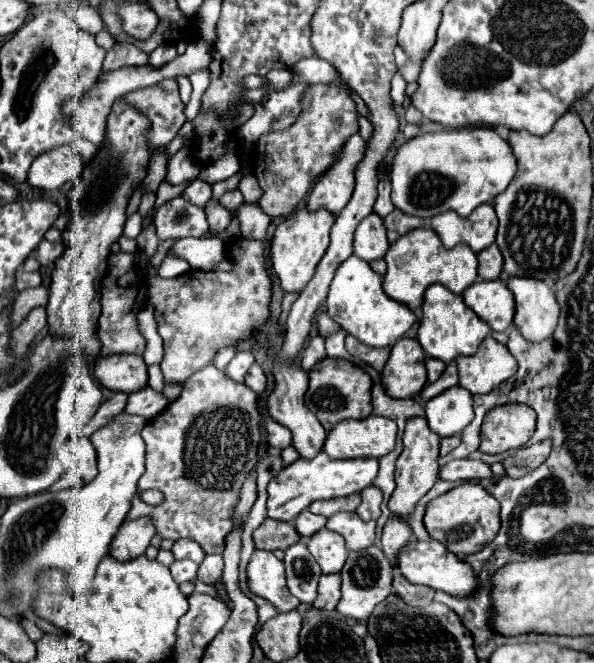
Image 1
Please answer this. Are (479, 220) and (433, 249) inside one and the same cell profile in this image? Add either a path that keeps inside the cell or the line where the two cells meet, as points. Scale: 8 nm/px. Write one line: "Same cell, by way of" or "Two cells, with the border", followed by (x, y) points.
Two cells, with the border (429, 225), (439, 235), (445, 248), (451, 249), (459, 244), (467, 244), (476, 253)

